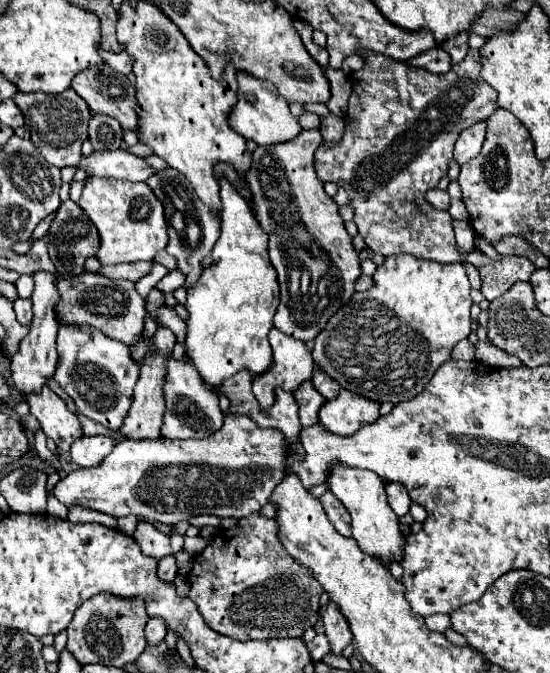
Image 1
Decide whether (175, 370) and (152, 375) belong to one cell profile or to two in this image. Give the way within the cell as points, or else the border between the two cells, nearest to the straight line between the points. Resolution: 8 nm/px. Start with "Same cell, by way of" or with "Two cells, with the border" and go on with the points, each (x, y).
Two cells, with the border (161, 437), (160, 428), (161, 423), (163, 423), (165, 410), (164, 393), (162, 392), (162, 384), (164, 383), (165, 378), (165, 369), (163, 366)

